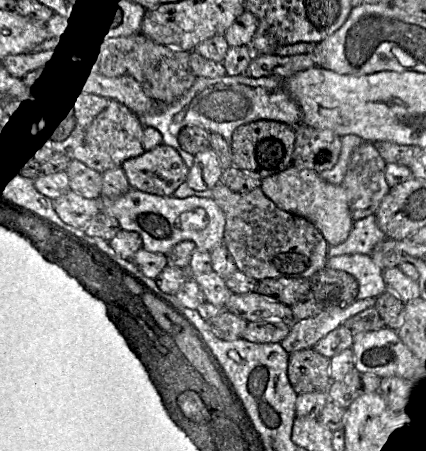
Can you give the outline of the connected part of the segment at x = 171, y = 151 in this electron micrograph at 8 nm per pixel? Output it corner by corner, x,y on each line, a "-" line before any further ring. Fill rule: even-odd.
161,145
122,165
132,189
161,196
174,196
187,182
190,168
172,146

